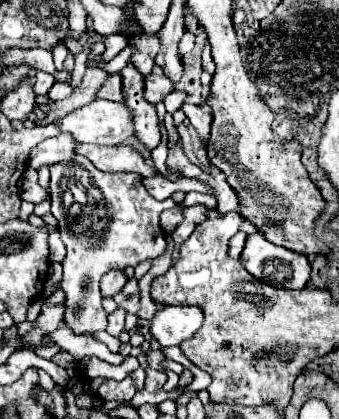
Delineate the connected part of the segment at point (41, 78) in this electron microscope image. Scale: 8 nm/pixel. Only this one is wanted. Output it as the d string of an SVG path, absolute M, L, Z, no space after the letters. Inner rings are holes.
M36 71L36 93L38 95L46 95L48 89L52 87L52 83L54 83L54 77L50 73Z

